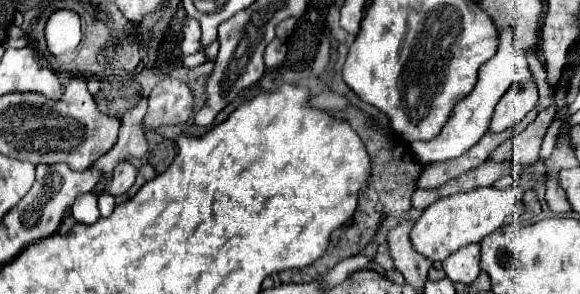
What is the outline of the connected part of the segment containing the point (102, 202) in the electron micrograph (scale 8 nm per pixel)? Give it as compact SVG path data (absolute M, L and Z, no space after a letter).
M109 193L101 195L101 197L99 197L99 211L101 211L101 217L109 217L109 215L113 213L113 209L115 209L115 199L113 199Z

